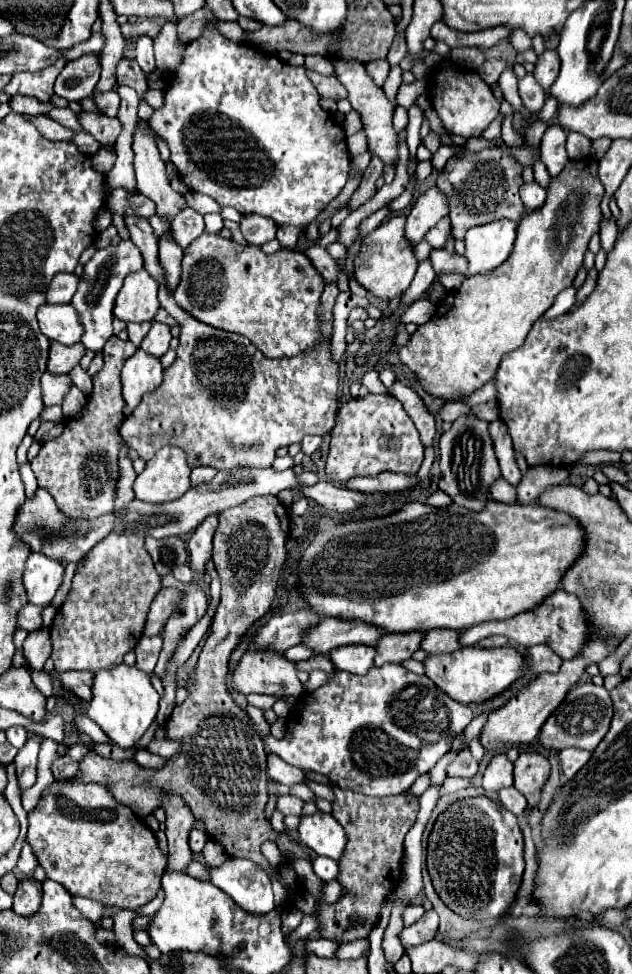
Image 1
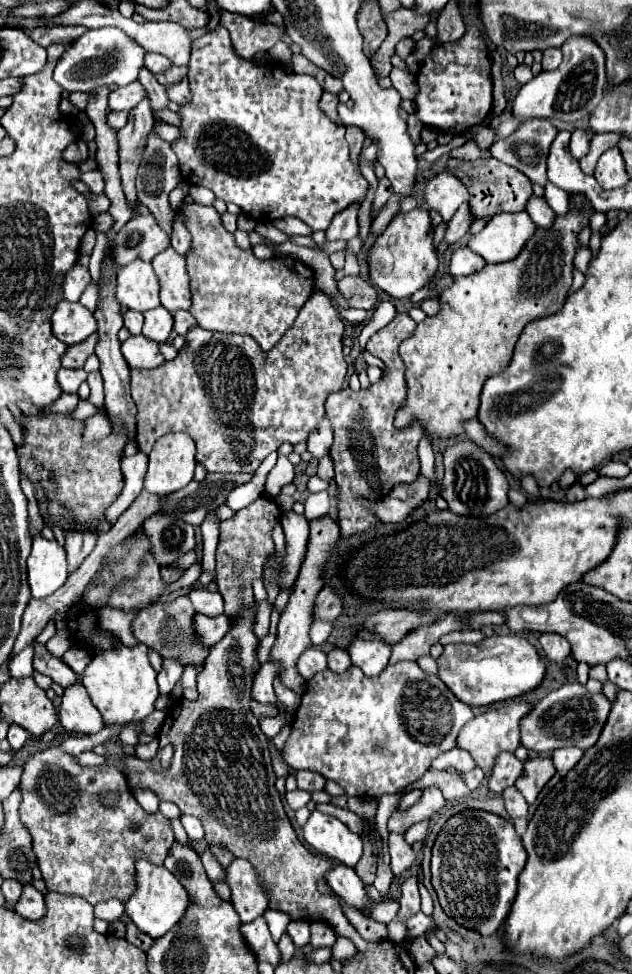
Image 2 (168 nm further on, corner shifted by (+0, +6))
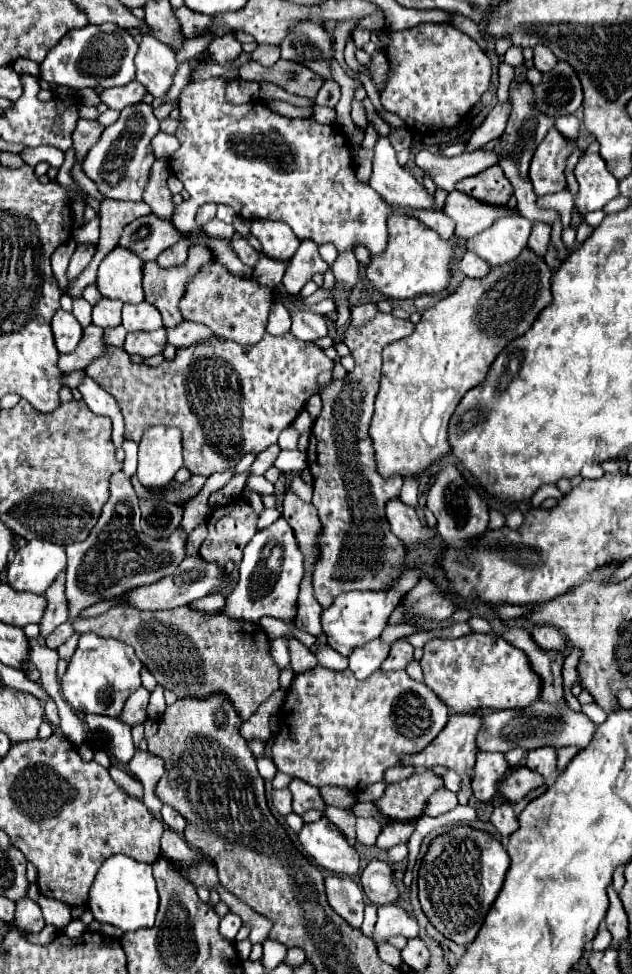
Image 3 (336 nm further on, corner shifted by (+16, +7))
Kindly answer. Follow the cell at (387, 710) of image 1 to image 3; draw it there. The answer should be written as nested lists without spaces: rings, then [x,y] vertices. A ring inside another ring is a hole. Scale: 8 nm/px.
[[[315,667],[296,674],[282,705],[284,719],[280,733],[274,737],[272,761],[278,771],[298,777],[314,787],[336,785],[346,789],[364,789],[382,781],[388,767],[400,765],[400,757],[424,749],[446,725],[448,707],[424,685],[414,681],[406,671],[376,671],[368,681],[358,681],[350,669],[332,671]]]

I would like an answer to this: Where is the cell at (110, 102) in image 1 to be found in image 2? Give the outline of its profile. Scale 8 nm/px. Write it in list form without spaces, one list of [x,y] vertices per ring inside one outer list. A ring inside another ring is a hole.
[[[134,82],[132,86],[112,90],[108,96],[108,106],[110,106],[110,110],[116,110],[116,112],[132,110],[144,96],[146,96],[144,88],[138,82]]]

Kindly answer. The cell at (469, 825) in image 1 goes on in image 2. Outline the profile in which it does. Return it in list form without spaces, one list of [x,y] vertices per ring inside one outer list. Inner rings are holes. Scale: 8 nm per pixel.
[[[466,810],[446,820],[432,846],[432,886],[444,912],[458,924],[490,936],[504,924],[516,898],[518,874],[526,864],[526,850],[510,820]]]

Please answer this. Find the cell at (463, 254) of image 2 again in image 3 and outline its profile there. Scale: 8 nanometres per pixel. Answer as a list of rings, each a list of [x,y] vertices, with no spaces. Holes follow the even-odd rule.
[[[466,253],[464,259],[460,261],[460,271],[464,271],[468,277],[472,279],[480,279],[480,277],[486,277],[490,273],[490,265],[480,259],[476,253]]]

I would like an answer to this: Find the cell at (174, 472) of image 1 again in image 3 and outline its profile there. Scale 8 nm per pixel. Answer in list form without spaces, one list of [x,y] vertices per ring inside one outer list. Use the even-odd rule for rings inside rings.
[[[150,427],[138,445],[138,479],[144,487],[168,485],[182,467],[182,433],[172,427]]]

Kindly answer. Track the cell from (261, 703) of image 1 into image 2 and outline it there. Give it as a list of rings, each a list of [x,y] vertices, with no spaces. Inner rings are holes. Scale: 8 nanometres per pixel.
[[[252,700],[250,706],[252,706],[252,712],[254,712],[256,716],[274,716],[274,714],[278,714],[276,704],[260,704],[260,702]]]

